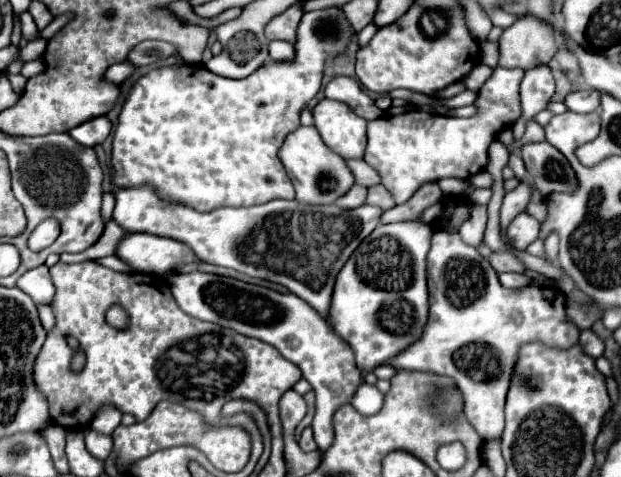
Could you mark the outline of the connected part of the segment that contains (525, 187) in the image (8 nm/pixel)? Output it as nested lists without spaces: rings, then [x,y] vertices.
[[[519,183],[503,199],[503,207],[501,207],[501,239],[507,245],[511,245],[509,239],[507,239],[507,225],[515,219],[515,215],[519,215],[521,211],[527,211],[527,205],[531,201],[531,193],[533,193],[533,185],[531,183]]]

